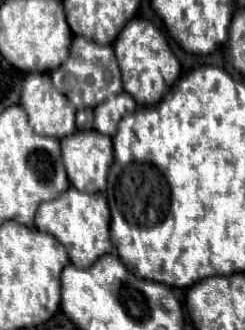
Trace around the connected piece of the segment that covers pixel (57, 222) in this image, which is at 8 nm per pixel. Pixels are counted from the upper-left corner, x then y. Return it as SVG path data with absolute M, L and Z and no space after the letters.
M70 186L60 198L42 202L36 212L36 228L40 232L52 234L68 252L68 258L78 268L88 268L96 258L114 252L114 246L110 242L110 210L104 194L86 194Z

